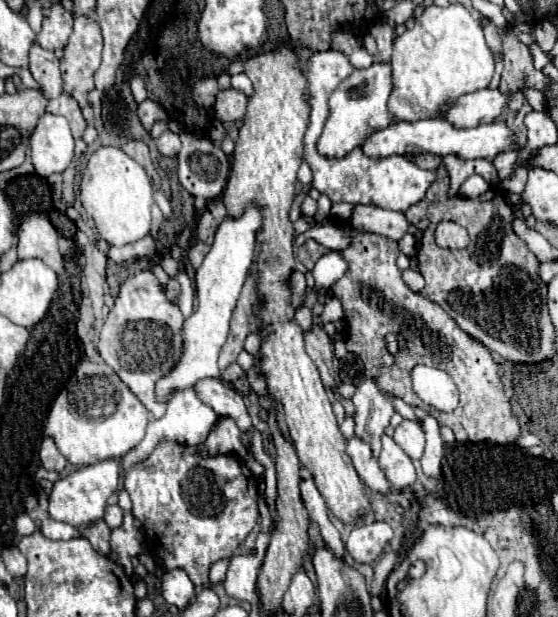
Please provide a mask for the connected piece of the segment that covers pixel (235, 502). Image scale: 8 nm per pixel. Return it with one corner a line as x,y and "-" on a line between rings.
162,441
154,453
134,465
126,475
124,489
132,499
132,515
142,523
146,533
146,547
152,555
156,555
164,569
184,569
194,583
194,587
202,589
210,585
208,573
210,565
232,557
238,545
250,535
258,521
258,483
250,469
242,459
230,455
214,455
200,457
200,447
188,447
174,441

